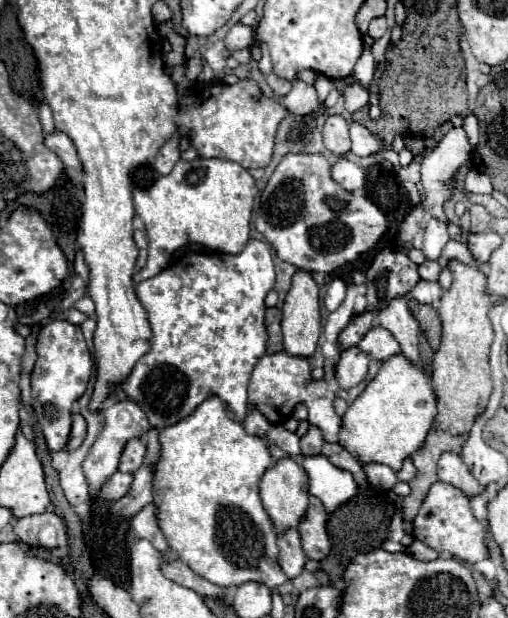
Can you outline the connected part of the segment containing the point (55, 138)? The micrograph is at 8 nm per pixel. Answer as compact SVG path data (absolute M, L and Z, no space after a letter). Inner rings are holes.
M61 131L49 133L45 137L45 145L61 157L61 161L63 161L63 165L67 169L81 169L81 161L77 157L75 145L73 145L73 141L65 133L61 133Z

